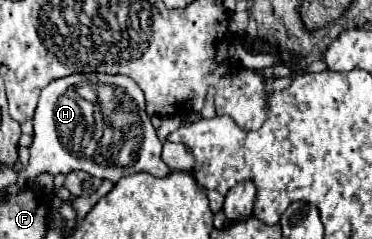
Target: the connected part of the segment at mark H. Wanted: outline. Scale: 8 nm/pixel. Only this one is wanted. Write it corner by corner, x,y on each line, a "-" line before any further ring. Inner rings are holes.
76,73
68,77
54,79
48,83
42,93
40,101
34,113
34,141
30,145
30,163
26,169
20,169
20,175
16,179
16,187
30,187
34,177
40,173
52,173
52,175
68,175
72,171
84,171
98,179
108,179
116,183
120,177
128,173
150,173
154,177
166,177
170,173
170,167
160,159
162,141
156,135
156,129
150,123
150,117
144,111
144,93
142,89
126,75
104,75
104,73
-
114,115
118,115
118,125
114,123
114,135
112,143
104,147
100,143
102,125
104,121
112,121

